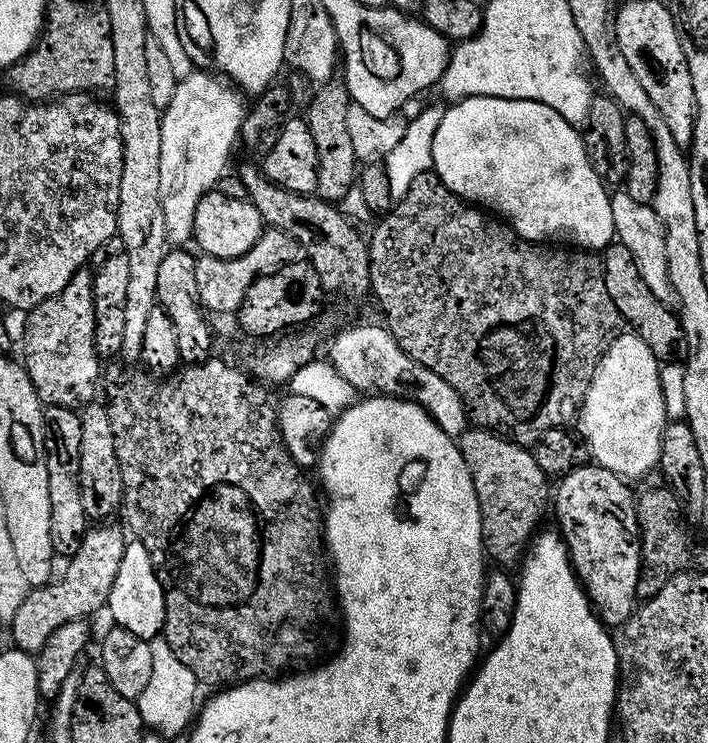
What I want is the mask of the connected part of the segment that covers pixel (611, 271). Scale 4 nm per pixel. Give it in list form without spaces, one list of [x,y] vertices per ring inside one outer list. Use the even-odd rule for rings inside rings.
[[[613,242],[603,249],[602,263],[604,266],[604,281],[606,290],[610,293],[614,306],[618,306],[620,317],[625,325],[650,346],[650,350],[656,355],[657,361],[672,360],[681,355],[684,331],[680,325],[680,317],[667,303],[659,301],[650,292],[650,288],[642,280],[635,258],[630,250],[622,243]]]

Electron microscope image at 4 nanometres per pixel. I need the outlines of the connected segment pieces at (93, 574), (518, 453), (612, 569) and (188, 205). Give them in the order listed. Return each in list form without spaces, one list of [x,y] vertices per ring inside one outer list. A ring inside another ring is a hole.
[[[110,524],[94,526],[84,533],[82,546],[70,557],[68,571],[62,580],[29,589],[10,621],[13,643],[17,647],[39,647],[43,641],[43,631],[49,633],[63,622],[91,617],[90,614],[99,609],[101,611],[107,605],[127,544],[125,533],[123,532],[123,536],[118,527],[108,525]],[[41,628],[44,629],[40,632]]]
[[[472,426],[459,437],[458,443],[462,458],[470,470],[472,495],[478,498],[487,559],[491,563],[493,560],[496,566],[519,565],[541,527],[539,524],[544,516],[544,507],[547,504],[549,507],[549,477],[545,476],[535,455],[525,445],[506,440],[495,432]]]
[[[595,462],[581,464],[559,477],[554,488],[554,508],[556,504],[555,527],[560,533],[564,547],[568,550],[568,561],[576,573],[580,587],[588,596],[593,612],[605,625],[623,626],[638,607],[636,587],[640,577],[640,527],[636,517],[636,498],[633,489],[628,489],[629,481],[623,476],[601,468]]]
[[[193,70],[188,77],[177,79],[174,98],[170,98],[170,106],[162,110],[160,117],[162,150],[158,158],[158,194],[162,204],[162,222],[166,228],[166,235],[173,245],[180,246],[193,239],[194,210],[198,208],[198,202],[205,193],[217,187],[220,177],[229,167],[227,166],[228,155],[231,154],[232,147],[238,144],[240,124],[246,113],[246,102],[244,104],[243,98],[245,99],[231,83],[225,82],[219,75],[208,70]]]

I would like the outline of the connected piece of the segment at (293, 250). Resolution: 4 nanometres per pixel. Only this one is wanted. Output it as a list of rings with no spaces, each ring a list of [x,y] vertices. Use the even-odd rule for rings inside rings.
[[[268,228],[261,232],[258,240],[254,242],[254,246],[250,246],[250,250],[246,254],[236,258],[223,260],[217,256],[201,255],[196,261],[196,277],[198,278],[198,294],[201,305],[209,313],[235,313],[239,309],[246,290],[256,279],[284,264],[301,259],[301,256],[300,244],[277,228]]]

